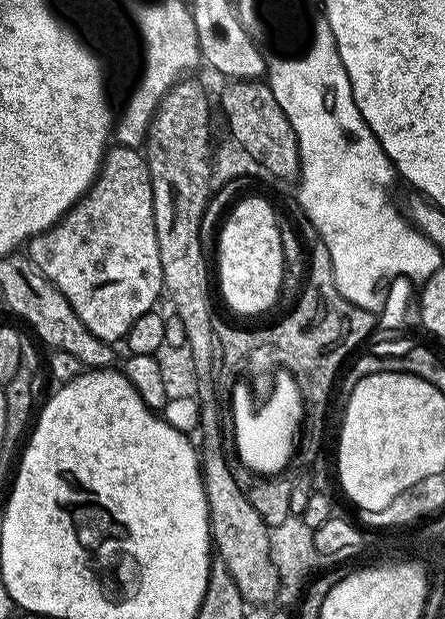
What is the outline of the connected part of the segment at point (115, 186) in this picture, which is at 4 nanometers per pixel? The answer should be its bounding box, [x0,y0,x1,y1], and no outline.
[28,145,164,342]

